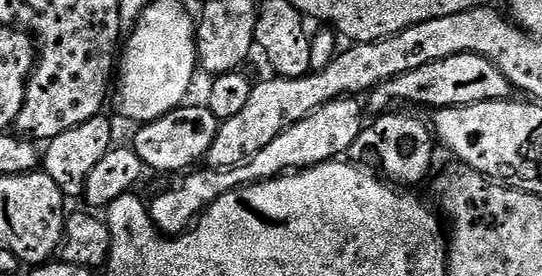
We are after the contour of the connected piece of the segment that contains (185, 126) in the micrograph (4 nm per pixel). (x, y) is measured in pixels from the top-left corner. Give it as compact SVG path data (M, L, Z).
M180 104L168 114L162 115L161 118L141 124L136 129L138 131L133 135L130 145L149 170L157 169L160 173L181 172L180 174L183 174L199 166L207 158L210 143L214 143L221 121L209 111L207 104L190 104Z

